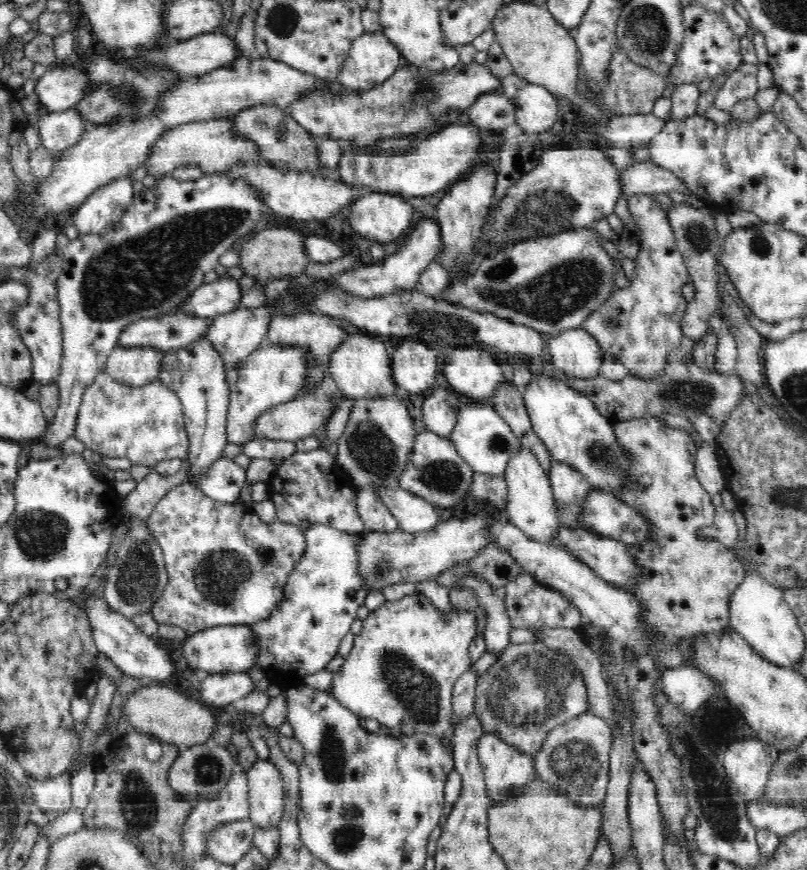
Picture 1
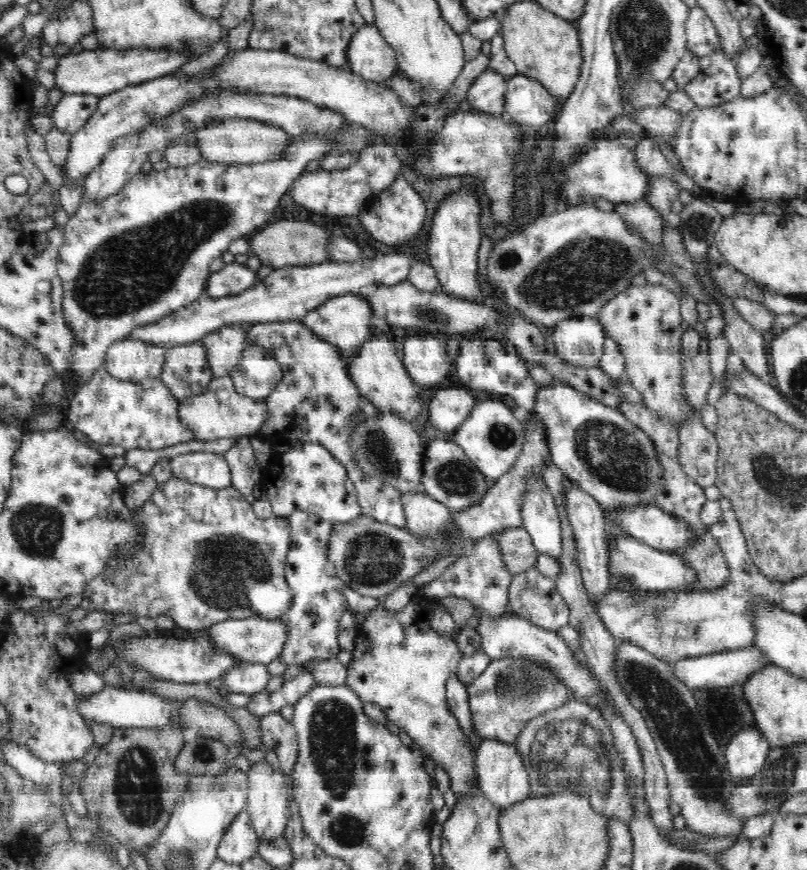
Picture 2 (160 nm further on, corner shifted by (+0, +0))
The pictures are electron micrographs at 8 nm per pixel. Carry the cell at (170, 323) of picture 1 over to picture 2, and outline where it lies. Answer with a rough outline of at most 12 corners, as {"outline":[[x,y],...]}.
{"outline":[[416,256],[274,269],[130,337],[169,348],[234,323],[299,321],[331,296],[406,281]]}

